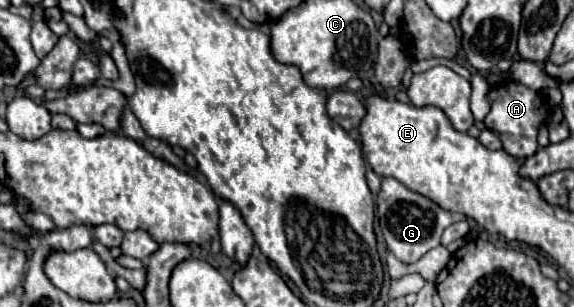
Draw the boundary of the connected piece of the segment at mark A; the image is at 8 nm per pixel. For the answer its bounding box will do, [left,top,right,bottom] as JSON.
[485,79,547,161]

